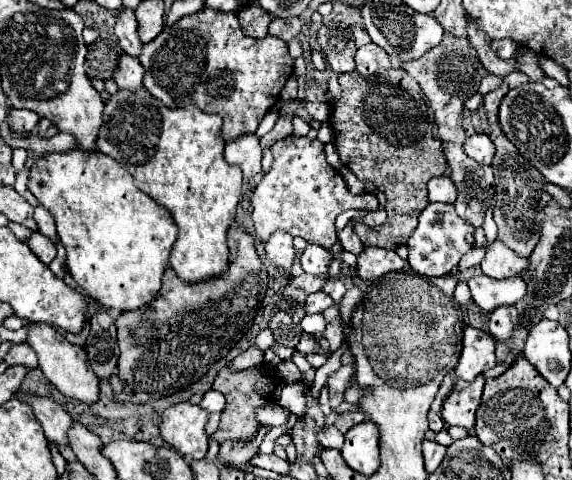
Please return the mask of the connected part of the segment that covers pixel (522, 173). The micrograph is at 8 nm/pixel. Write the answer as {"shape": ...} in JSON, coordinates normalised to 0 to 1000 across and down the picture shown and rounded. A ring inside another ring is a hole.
{"shape":[[[897,150],[890,154],[886,163],[879,163],[879,175],[848,196],[844,213],[848,213],[848,225],[851,225],[851,238],[855,238],[855,250],[862,258],[862,275],[858,275],[858,292],[865,296],[865,308],[869,308],[869,321],[862,329],[862,358],[865,358],[865,463],[872,471],[872,500],[879,508],[886,508],[897,525],[904,525],[907,533],[918,533],[925,538],[925,529],[932,525],[935,508],[942,504],[942,429],[953,429],[963,413],[960,404],[949,400],[949,367],[942,367],[942,358],[935,358],[935,350],[928,350],[928,342],[921,342],[921,333],[904,317],[904,308],[879,283],[876,267],[869,263],[869,225],[876,217],[876,204],[900,179],[907,179],[911,171],[925,171],[925,158],[914,154],[914,150]]]}

